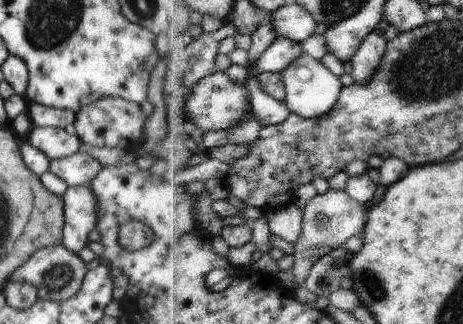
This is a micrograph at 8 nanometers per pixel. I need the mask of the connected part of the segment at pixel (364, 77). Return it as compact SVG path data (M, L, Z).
M374 31L363 42L360 52L353 58L353 71L351 76L358 85L368 85L375 82L380 67L383 66L387 55L387 44L384 34Z

